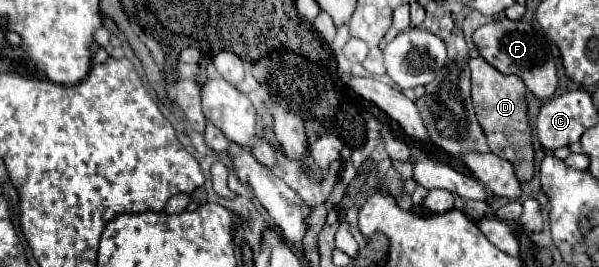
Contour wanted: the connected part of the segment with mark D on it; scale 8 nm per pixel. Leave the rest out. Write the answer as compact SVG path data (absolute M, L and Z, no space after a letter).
M482 57L470 59L468 65L472 69L472 105L476 109L478 123L484 129L490 151L498 153L500 157L506 157L514 165L520 183L528 183L534 175L534 149L528 127L530 123L524 81L516 75L498 73Z

